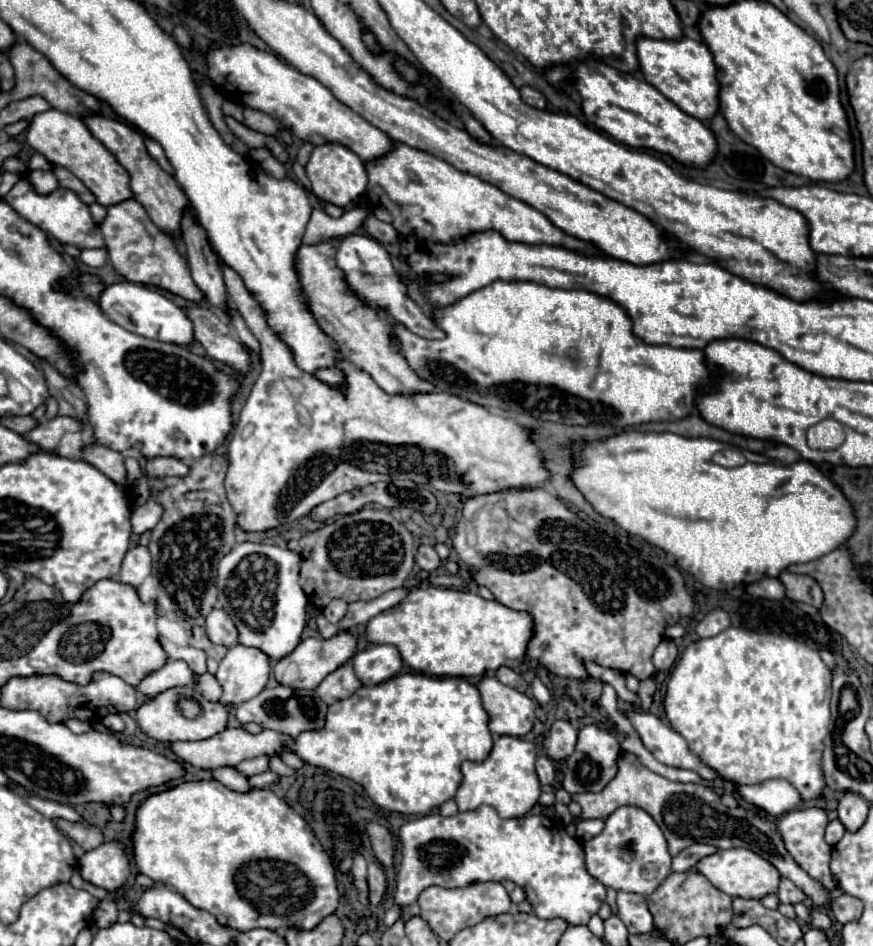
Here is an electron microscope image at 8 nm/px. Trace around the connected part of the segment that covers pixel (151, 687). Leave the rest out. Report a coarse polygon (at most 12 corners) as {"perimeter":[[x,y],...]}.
{"perimeter":[[168,660],[136,686],[146,698],[194,678],[182,660]]}

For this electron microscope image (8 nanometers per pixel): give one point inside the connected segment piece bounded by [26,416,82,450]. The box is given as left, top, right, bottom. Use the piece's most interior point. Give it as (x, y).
(47, 435)

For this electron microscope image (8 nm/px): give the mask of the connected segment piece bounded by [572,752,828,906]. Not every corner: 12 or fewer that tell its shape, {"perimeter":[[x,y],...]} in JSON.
{"perimeter":[[630,752],[602,792],[574,794],[584,820],[638,806],[672,856],[692,842],[748,848],[818,906],[828,890],[752,808],[650,772]]}

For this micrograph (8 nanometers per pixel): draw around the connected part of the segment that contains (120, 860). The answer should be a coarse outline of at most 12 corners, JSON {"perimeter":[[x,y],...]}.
{"perimeter":[[104,842],[78,860],[92,886],[118,890],[130,876],[122,844]]}

